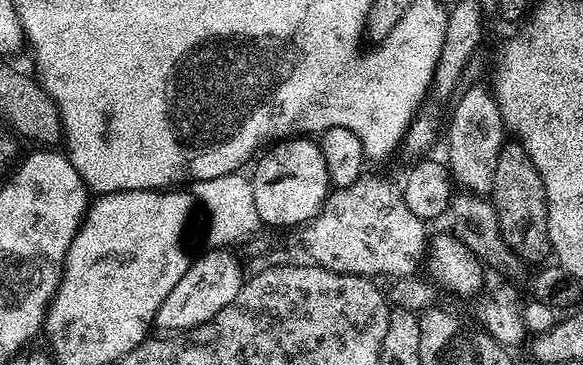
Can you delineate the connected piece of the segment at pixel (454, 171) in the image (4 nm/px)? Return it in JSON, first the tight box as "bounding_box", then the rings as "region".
{"bounding_box":[447,86,505,196],"region":[[[473,86],[459,100],[459,107],[451,114],[451,131],[447,134],[447,155],[452,179],[459,182],[464,191],[487,196],[491,193],[493,172],[497,172],[497,160],[505,145],[505,127],[499,114],[499,105],[490,89]]]}

